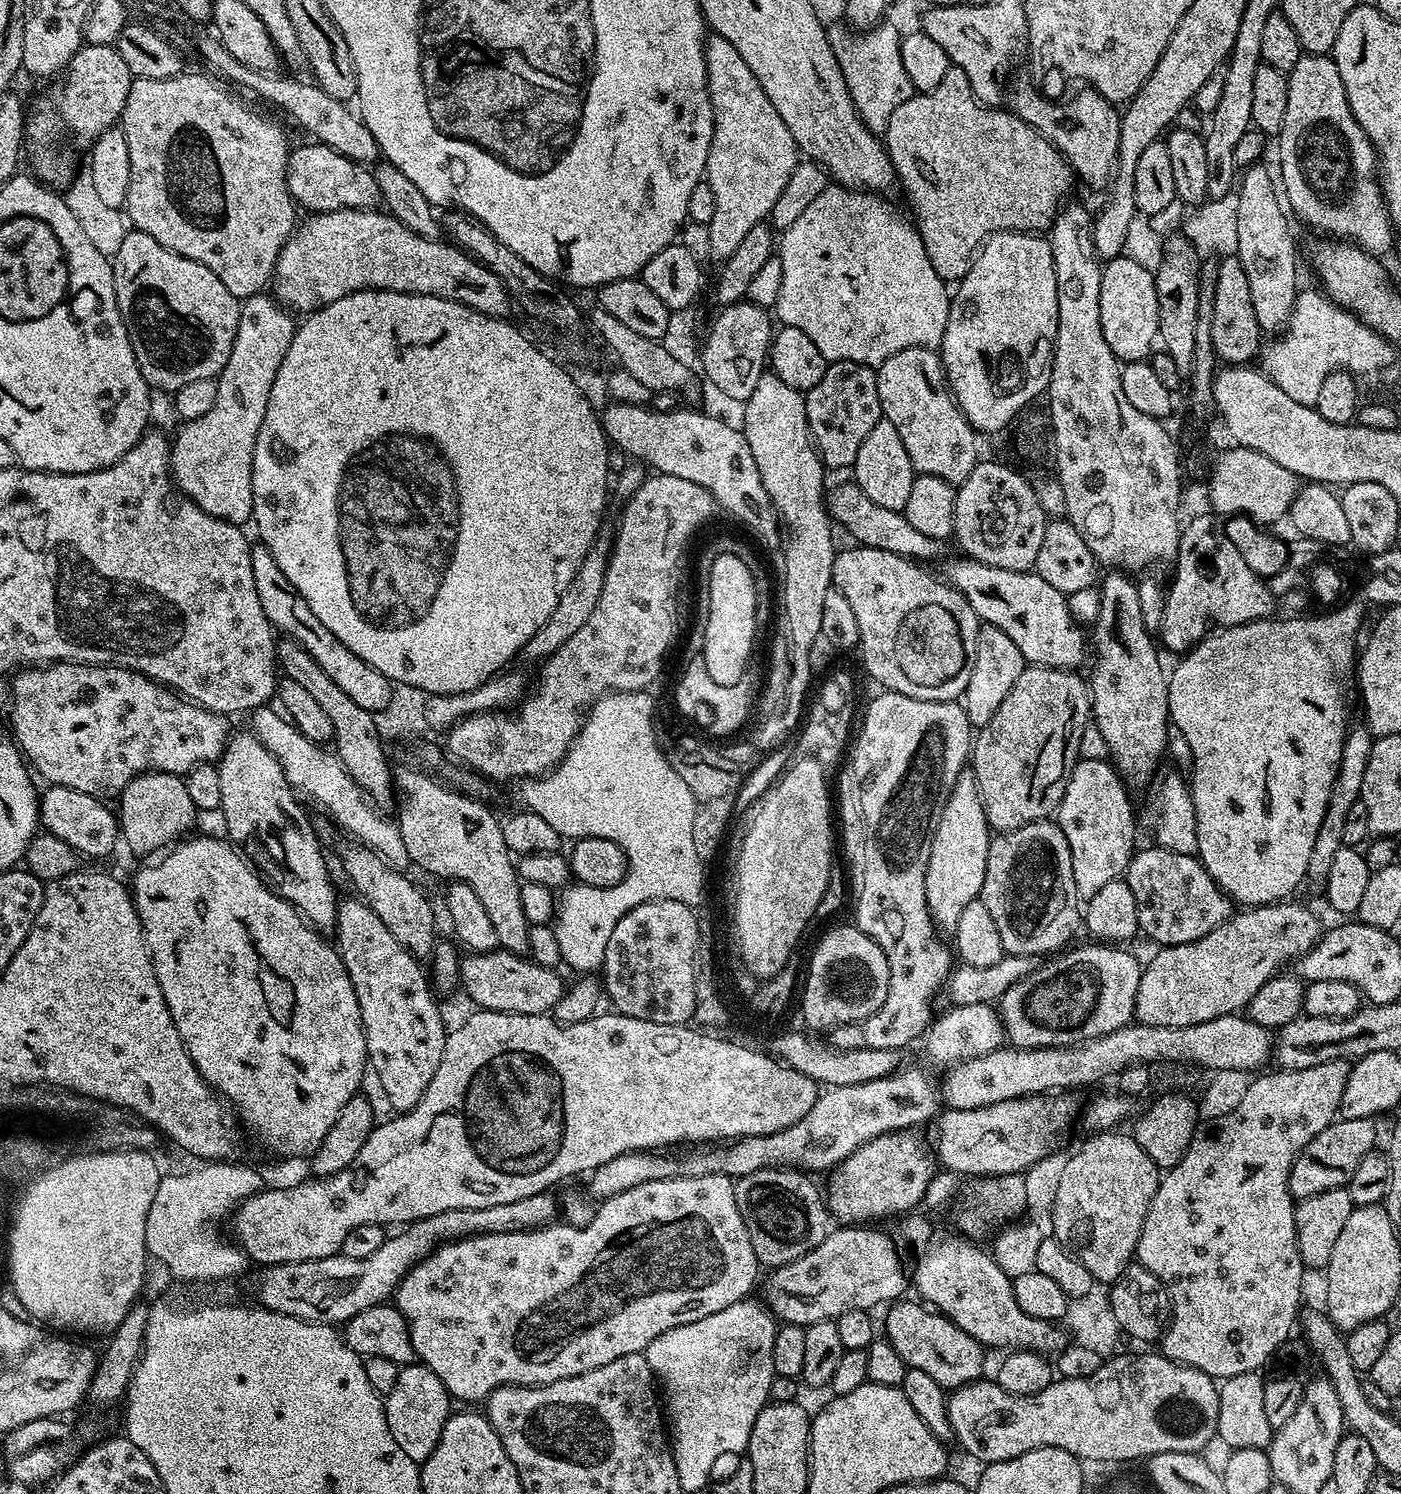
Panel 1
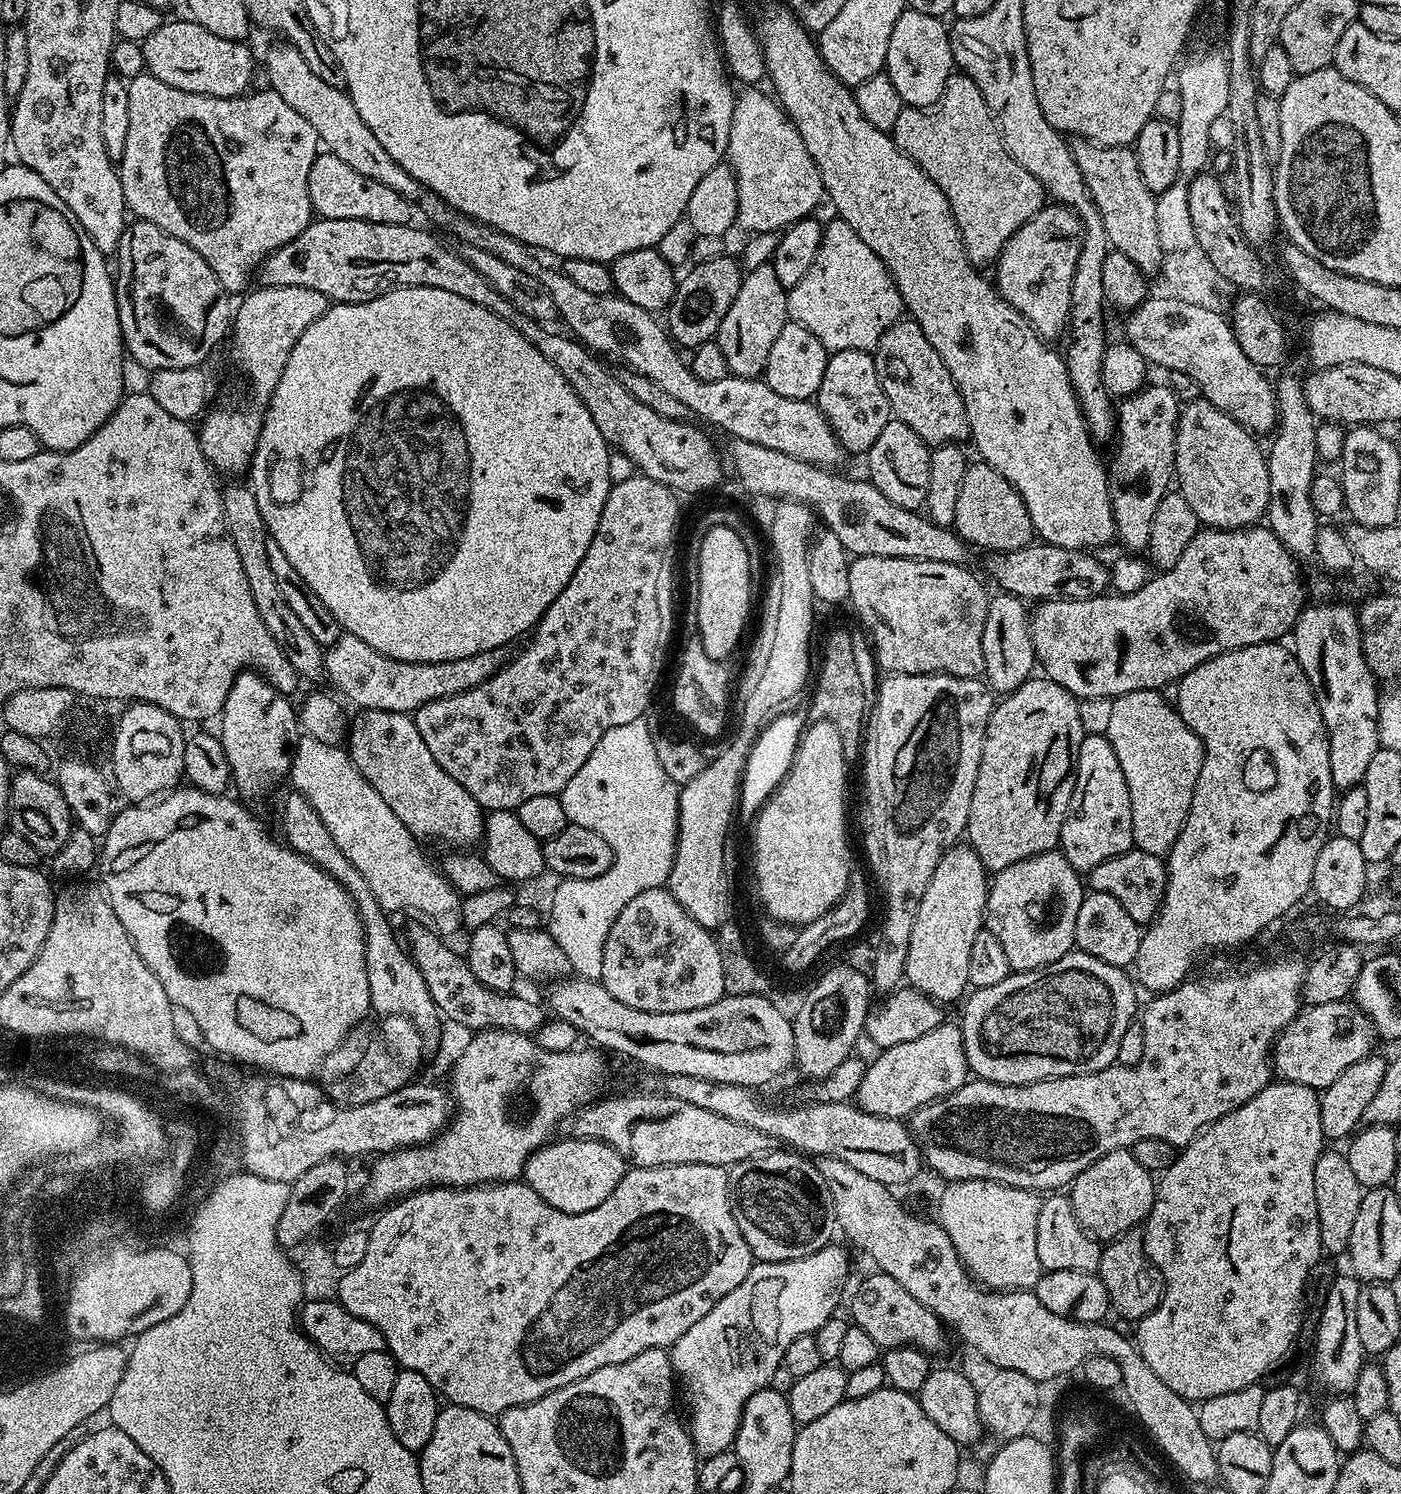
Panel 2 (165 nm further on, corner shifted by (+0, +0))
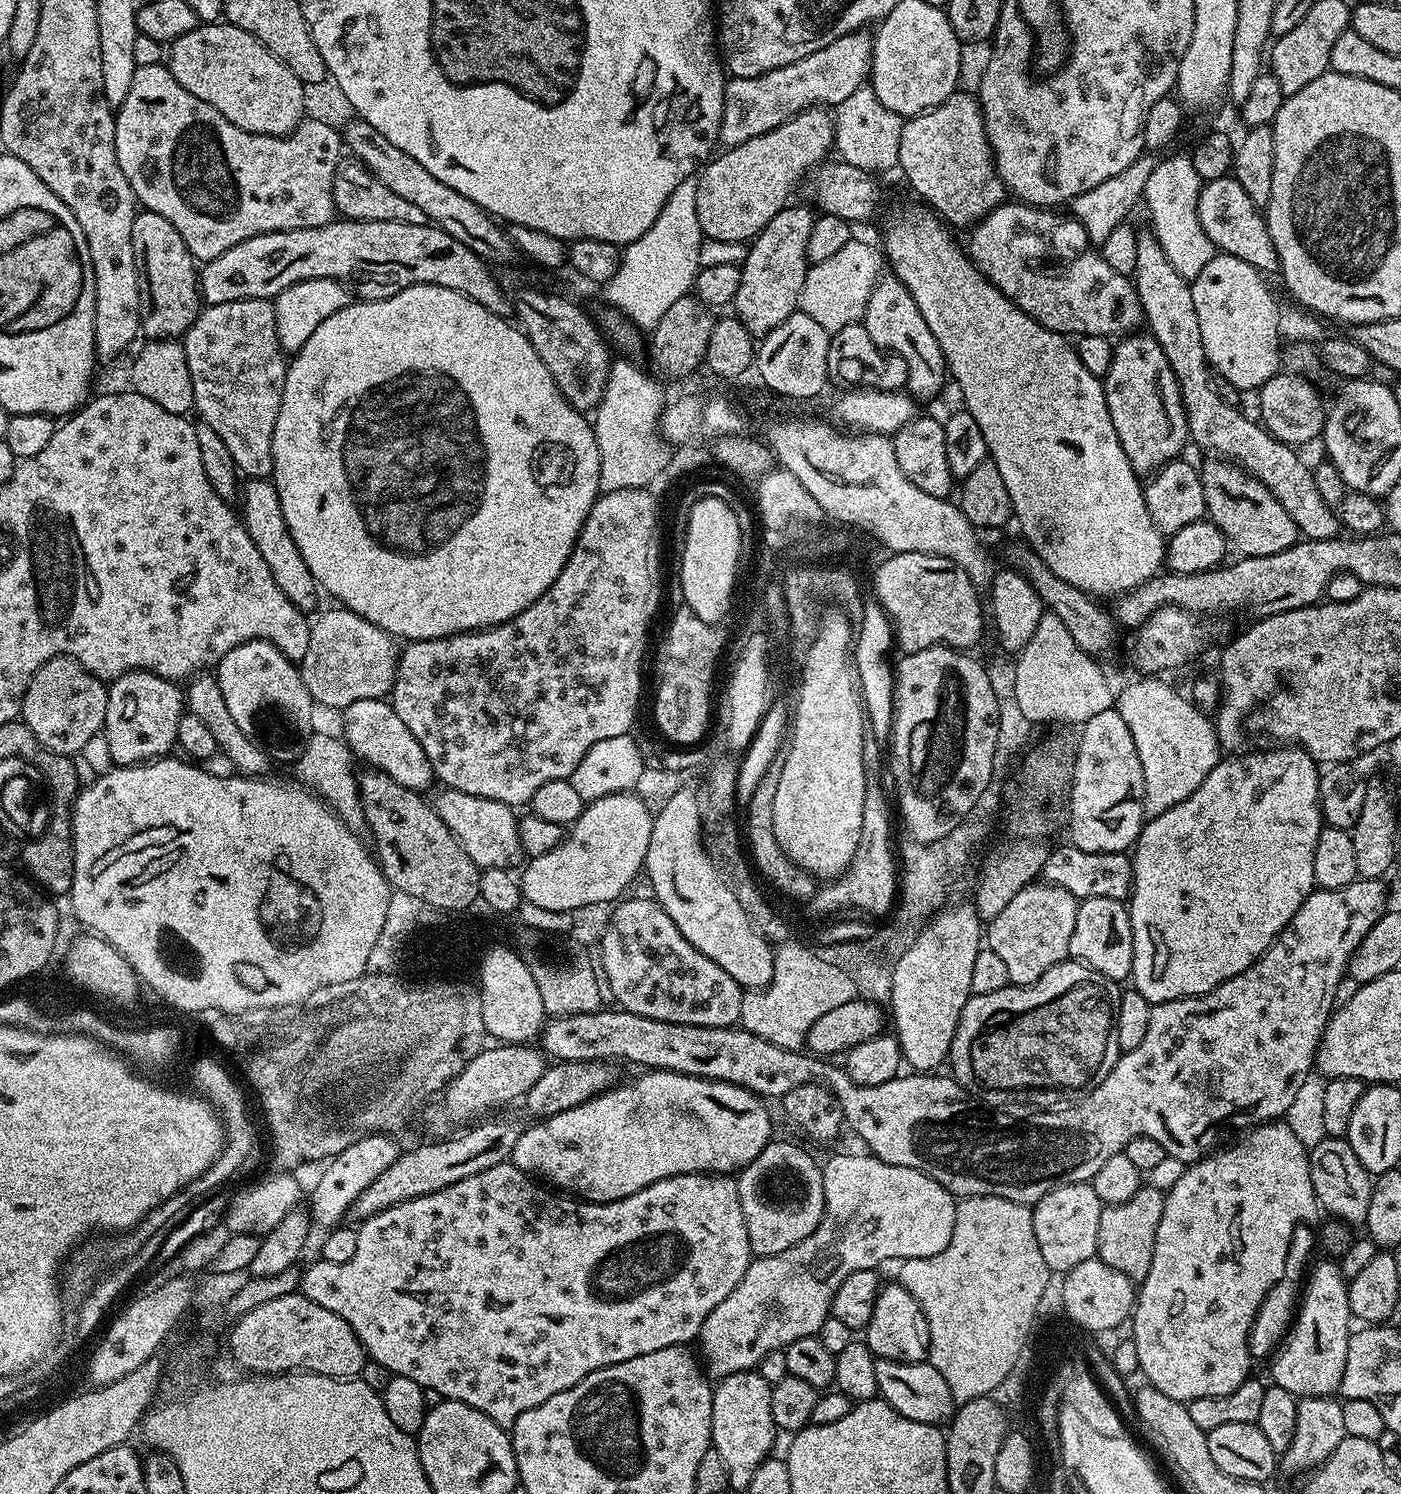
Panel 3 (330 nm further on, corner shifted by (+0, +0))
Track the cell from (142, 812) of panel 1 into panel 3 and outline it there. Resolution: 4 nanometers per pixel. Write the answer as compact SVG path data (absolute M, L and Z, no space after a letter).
M127 672L118 677L118 679L111 681L107 685L108 701L106 702L106 718L104 719L104 726L102 735L106 738L106 742L110 742L110 758L113 765L116 766L139 766L148 763L149 760L158 760L169 755L171 748L177 747L176 735L178 734L178 722L186 715L186 696L182 691L181 685L174 680L167 680L153 672Z

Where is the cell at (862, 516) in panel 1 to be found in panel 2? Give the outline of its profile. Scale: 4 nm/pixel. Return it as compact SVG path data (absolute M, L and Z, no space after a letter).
M1043 542L1027 544L1013 552L990 552L983 557L988 576L1004 594L1019 596L1025 602L1046 600L1089 600L1105 595L1110 588L1110 568L1088 550L1063 548Z

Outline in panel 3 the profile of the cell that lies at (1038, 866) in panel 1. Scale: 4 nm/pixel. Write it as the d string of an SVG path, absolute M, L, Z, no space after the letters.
M1033 882L1018 890L998 918L987 921L986 946L1002 958L1009 985L1033 984L1054 966L1069 959L1070 934L1074 934L1077 899L1070 890Z

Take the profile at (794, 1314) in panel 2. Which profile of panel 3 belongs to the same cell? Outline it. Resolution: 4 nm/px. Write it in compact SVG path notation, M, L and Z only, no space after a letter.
M871 1154L863 1155L832 1156L823 1161L824 1217L822 1222L818 1222L814 1234L790 1246L790 1250L782 1250L782 1254L753 1259L742 1282L734 1286L726 1302L718 1302L718 1306L714 1306L698 1337L699 1355L709 1377L719 1378L755 1369L768 1352L781 1351L790 1342L798 1342L798 1338L817 1335L822 1322L830 1315L838 1286L842 1286L854 1270L879 1269L880 1264L887 1260L903 1262L930 1258L934 1254L942 1254L942 1250L950 1246L957 1197L924 1172L882 1162Z

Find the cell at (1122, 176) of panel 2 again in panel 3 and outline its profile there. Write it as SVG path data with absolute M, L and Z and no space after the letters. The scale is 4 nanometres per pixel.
M1150 230L1137 231L1138 262L1134 273L1136 293L1144 311L1147 331L1162 346L1166 358L1170 362L1170 370L1174 370L1174 378L1178 382L1178 390L1182 398L1184 413L1188 419L1188 435L1191 443L1205 448L1208 454L1223 458L1240 465L1278 502L1282 502L1282 510L1290 514L1296 523L1296 531L1301 537L1310 540L1334 540L1341 535L1342 525L1339 515L1326 502L1322 502L1318 489L1314 486L1312 468L1300 461L1295 447L1275 440L1263 424L1243 416L1232 404L1227 404L1216 393L1212 380L1208 377L1210 365L1206 360L1206 350L1202 346L1202 330L1198 330L1198 314L1194 310L1194 294L1189 281L1174 270L1170 258L1158 246L1158 238Z

